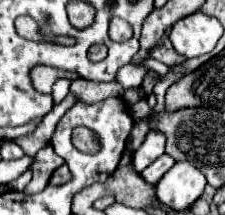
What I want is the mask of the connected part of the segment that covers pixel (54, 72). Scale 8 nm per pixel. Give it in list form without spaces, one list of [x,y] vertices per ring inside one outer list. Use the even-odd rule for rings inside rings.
[[[34,66],[32,70],[30,70],[30,78],[32,78],[32,84],[34,84],[34,88],[38,90],[38,92],[42,92],[42,94],[50,94],[52,92],[52,84],[56,82],[56,78],[60,78],[60,76],[68,76],[68,78],[72,78],[72,80],[76,80],[76,78],[80,78],[78,74],[74,74],[74,72],[64,72],[64,70],[58,70],[58,68],[50,68],[50,66]]]

